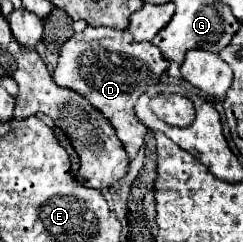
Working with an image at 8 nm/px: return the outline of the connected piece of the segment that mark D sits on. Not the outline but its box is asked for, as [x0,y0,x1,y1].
[54,27,168,159]

